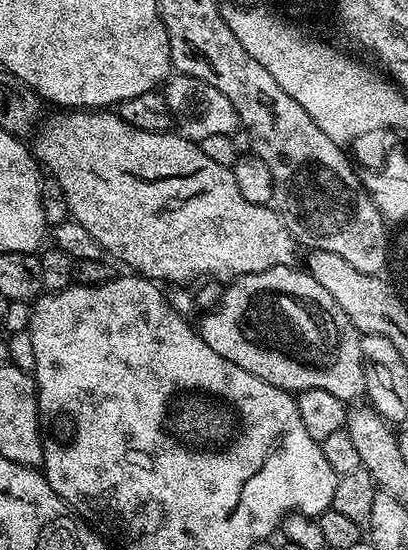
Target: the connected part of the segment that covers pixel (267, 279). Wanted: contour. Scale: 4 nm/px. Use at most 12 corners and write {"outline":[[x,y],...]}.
{"outline":[[306,268],[236,277],[197,321],[288,391],[367,392],[349,315]]}

